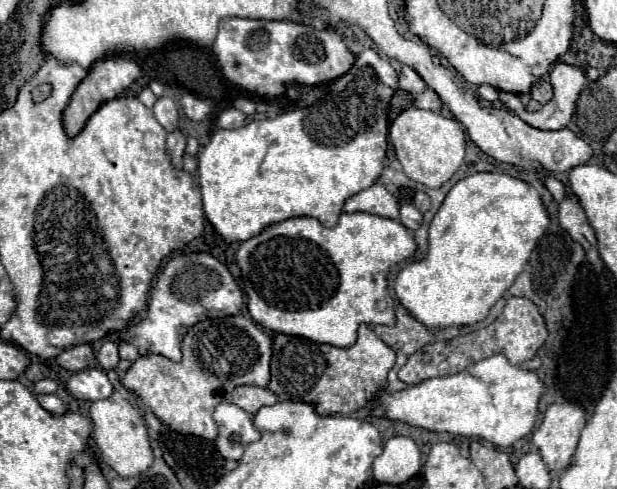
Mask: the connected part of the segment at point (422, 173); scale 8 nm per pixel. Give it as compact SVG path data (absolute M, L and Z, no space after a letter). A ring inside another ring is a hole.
M415 107L403 109L389 127L389 141L405 175L431 189L439 189L445 181L449 181L465 157L465 131L461 129L461 123L435 111Z

